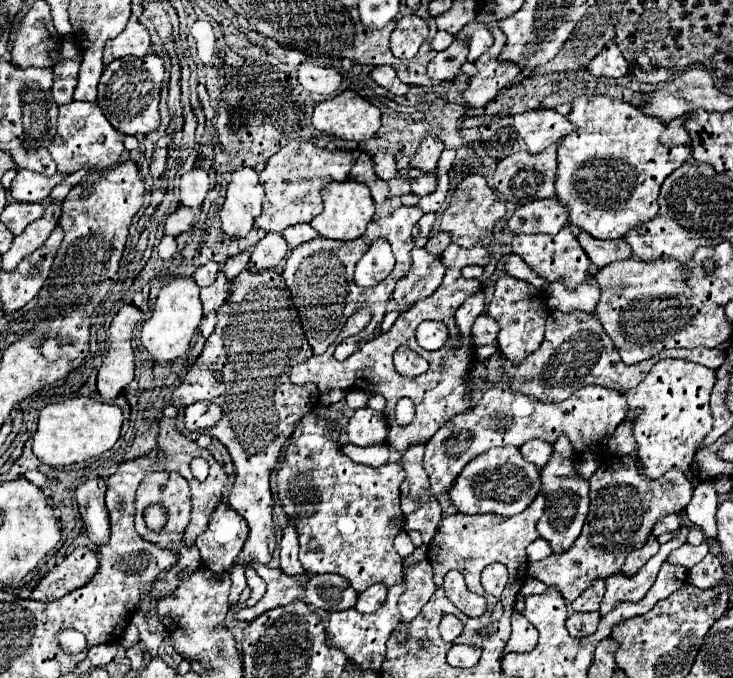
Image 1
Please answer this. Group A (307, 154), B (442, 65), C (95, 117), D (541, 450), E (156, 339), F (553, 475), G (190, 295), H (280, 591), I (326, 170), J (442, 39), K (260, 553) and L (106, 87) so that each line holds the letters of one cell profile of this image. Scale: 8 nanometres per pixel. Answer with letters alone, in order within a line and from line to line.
A I
B
C
D
E G
F
H
J
K
L

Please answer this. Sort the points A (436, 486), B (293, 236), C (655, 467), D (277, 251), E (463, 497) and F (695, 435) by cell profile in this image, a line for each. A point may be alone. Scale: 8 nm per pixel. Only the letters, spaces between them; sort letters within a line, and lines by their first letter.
A
B
C F
D
E

